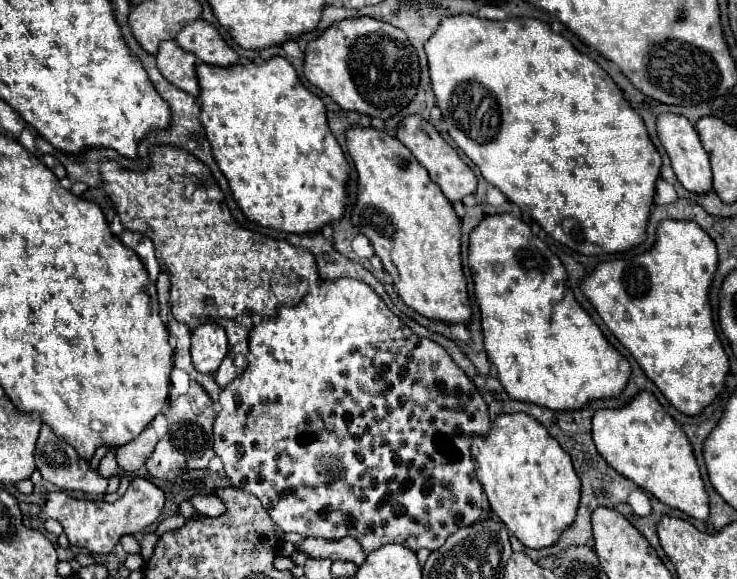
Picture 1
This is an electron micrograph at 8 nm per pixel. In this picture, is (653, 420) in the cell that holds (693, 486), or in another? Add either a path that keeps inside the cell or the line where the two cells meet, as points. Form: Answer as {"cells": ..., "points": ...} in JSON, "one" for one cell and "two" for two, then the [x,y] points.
{"cells":"one","points":[[681,478],[670,475]]}

